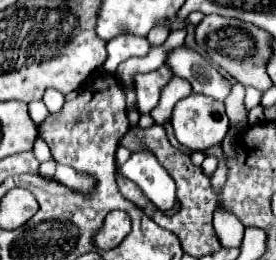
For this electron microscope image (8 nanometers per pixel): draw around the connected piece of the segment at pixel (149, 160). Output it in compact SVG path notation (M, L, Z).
M149 149L133 151L129 161L121 165L121 173L123 177L131 179L145 193L145 197L157 205L157 209L167 211L173 207L175 181Z

